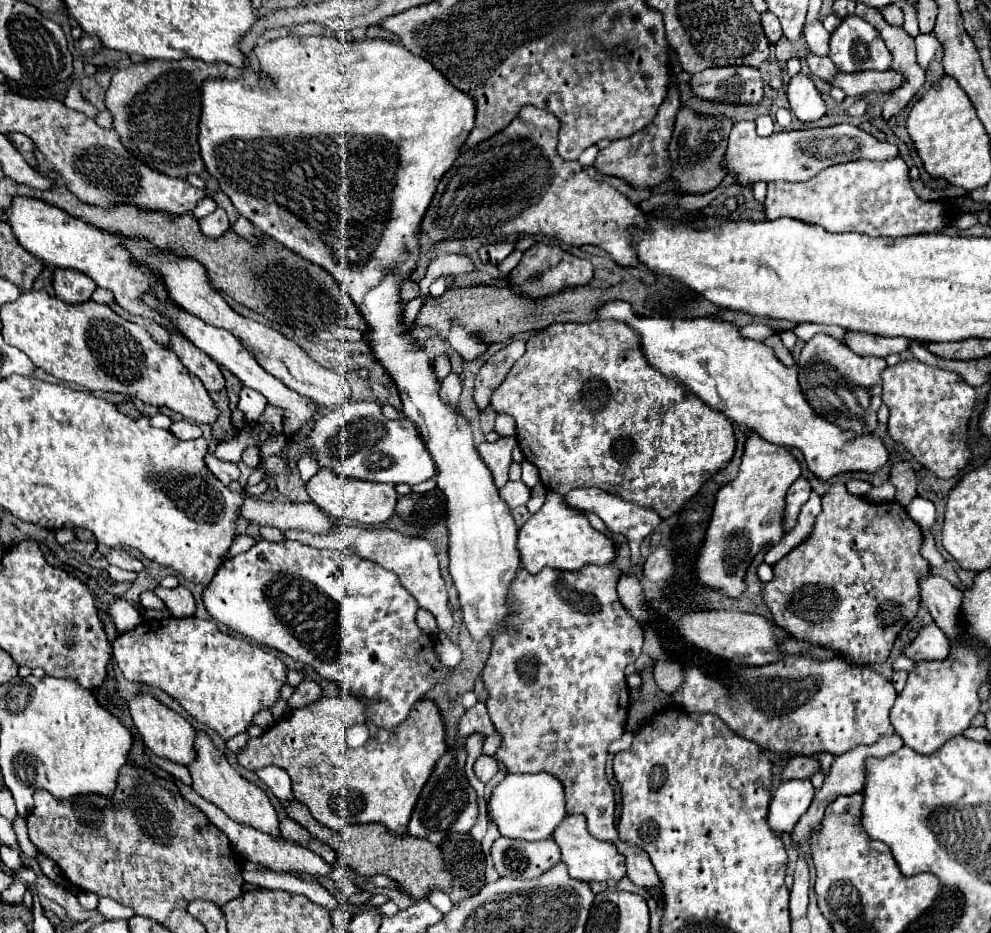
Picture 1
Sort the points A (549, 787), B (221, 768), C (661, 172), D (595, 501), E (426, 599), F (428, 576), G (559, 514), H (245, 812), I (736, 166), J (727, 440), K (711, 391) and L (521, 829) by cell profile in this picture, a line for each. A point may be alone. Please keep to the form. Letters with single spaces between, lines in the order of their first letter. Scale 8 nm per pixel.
A L
B H
C
D
E F
G
I
J
K

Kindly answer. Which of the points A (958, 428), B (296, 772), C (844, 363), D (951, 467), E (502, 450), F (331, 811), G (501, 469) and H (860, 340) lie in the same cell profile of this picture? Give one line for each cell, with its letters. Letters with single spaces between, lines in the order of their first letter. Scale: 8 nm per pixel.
A D
B F
C
E G
H

